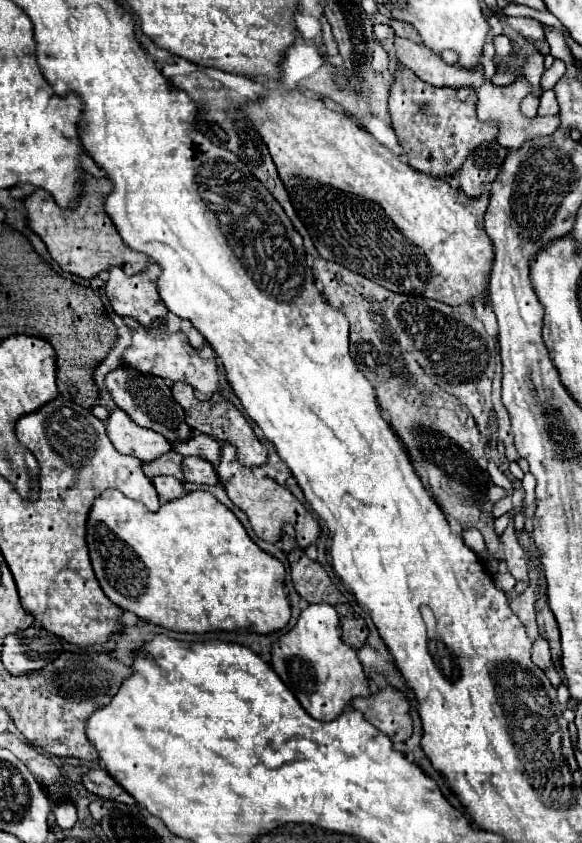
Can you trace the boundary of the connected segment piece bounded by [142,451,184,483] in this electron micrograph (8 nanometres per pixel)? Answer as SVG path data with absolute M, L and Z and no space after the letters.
M172 451L172 453L166 453L166 457L160 457L158 461L152 461L152 465L142 465L142 469L144 469L146 477L150 477L150 479L154 479L158 475L172 475L178 481L184 483L182 461L184 461L184 457L176 451Z

